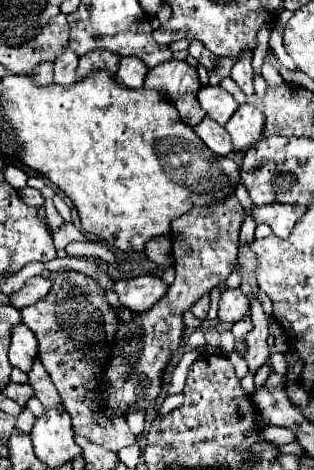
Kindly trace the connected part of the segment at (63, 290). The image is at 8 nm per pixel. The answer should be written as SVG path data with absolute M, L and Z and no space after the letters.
M65 269L53 279L53 287L43 299L21 309L21 321L39 341L39 359L51 375L63 407L73 419L73 431L109 451L133 445L135 435L131 433L125 415L107 415L101 405L103 395L85 387L87 381L97 379L107 369L119 327L117 311L107 303L105 289L95 279Z

